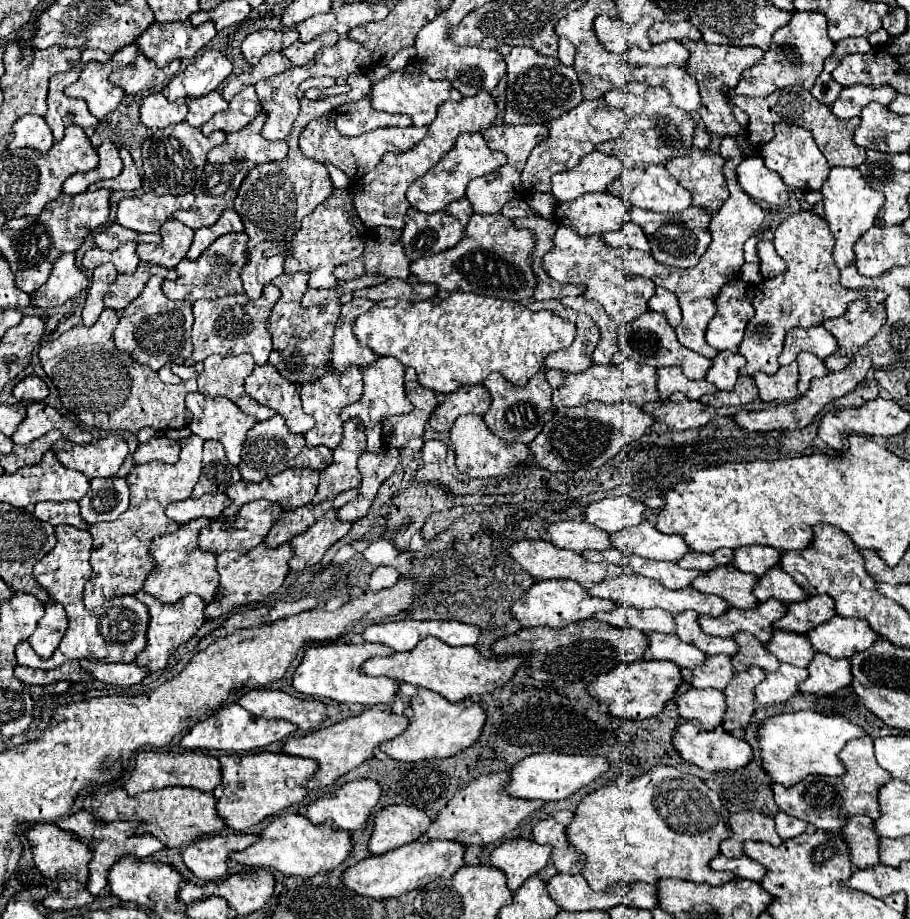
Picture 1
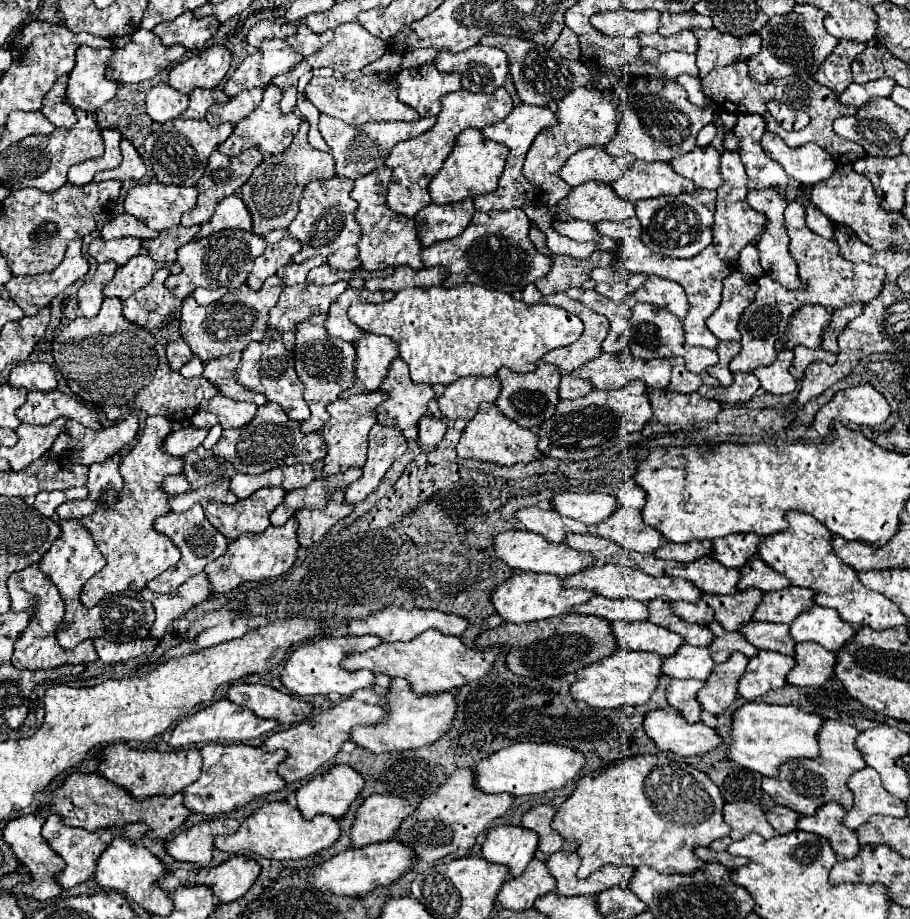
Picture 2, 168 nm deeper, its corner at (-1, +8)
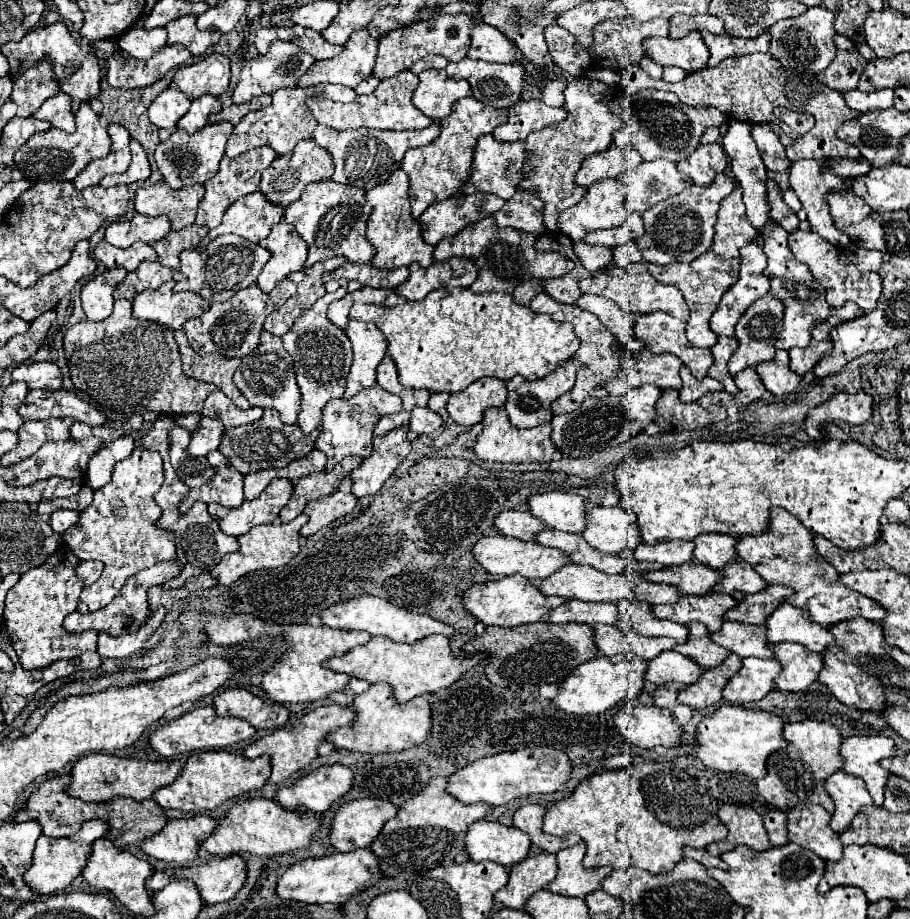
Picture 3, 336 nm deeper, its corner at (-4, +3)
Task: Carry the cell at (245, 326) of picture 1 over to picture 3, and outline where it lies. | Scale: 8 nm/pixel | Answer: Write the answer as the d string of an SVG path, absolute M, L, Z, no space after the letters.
M289 279L279 281L271 293L263 293L257 285L251 285L237 291L225 303L213 303L211 309L205 311L201 317L187 321L183 325L183 331L191 347L199 355L219 353L223 357L245 357L247 353L259 347L259 339L267 315L273 313L279 305L283 305L291 295L295 295L295 283Z

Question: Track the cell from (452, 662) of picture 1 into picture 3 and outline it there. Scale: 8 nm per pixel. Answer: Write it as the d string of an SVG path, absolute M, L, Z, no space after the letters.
M431 635L411 645L395 643L387 637L373 637L367 645L355 647L353 651L341 657L331 657L329 661L325 661L325 665L331 671L347 673L351 677L365 679L369 683L389 683L395 691L395 699L407 703L419 695L435 693L439 689L451 687L455 681L459 681L459 677L463 677L467 671L471 671L481 661L485 661L483 655L479 659L477 655L475 657L455 657L449 647L449 639L445 635Z

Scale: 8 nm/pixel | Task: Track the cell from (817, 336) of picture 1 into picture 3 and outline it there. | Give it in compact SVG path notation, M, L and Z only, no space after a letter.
M771 221L771 229L767 229L767 237L763 243L763 251L767 255L765 277L771 279L769 295L781 299L785 303L785 329L777 341L777 349L793 349L793 347L807 347L811 343L811 331L815 325L827 321L831 307L825 301L825 289L811 277L807 265L799 263L787 243L787 231Z

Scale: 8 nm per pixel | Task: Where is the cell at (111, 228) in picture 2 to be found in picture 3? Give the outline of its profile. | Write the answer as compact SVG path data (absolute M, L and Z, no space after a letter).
M135 215L133 219L123 219L109 223L105 229L105 241L115 247L129 247L135 241L143 243L157 243L169 233L169 221L167 217L147 217L147 215Z

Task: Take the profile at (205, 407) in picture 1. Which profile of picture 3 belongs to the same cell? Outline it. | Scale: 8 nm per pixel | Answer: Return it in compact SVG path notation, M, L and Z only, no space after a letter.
M219 389L211 393L211 397L205 399L205 405L203 405L203 415L207 417L213 417L213 419L219 419L225 429L231 429L231 427L241 427L241 425L247 425L247 423L253 423L257 419L261 419L263 415L263 409L261 407L251 407L247 411L235 407Z

